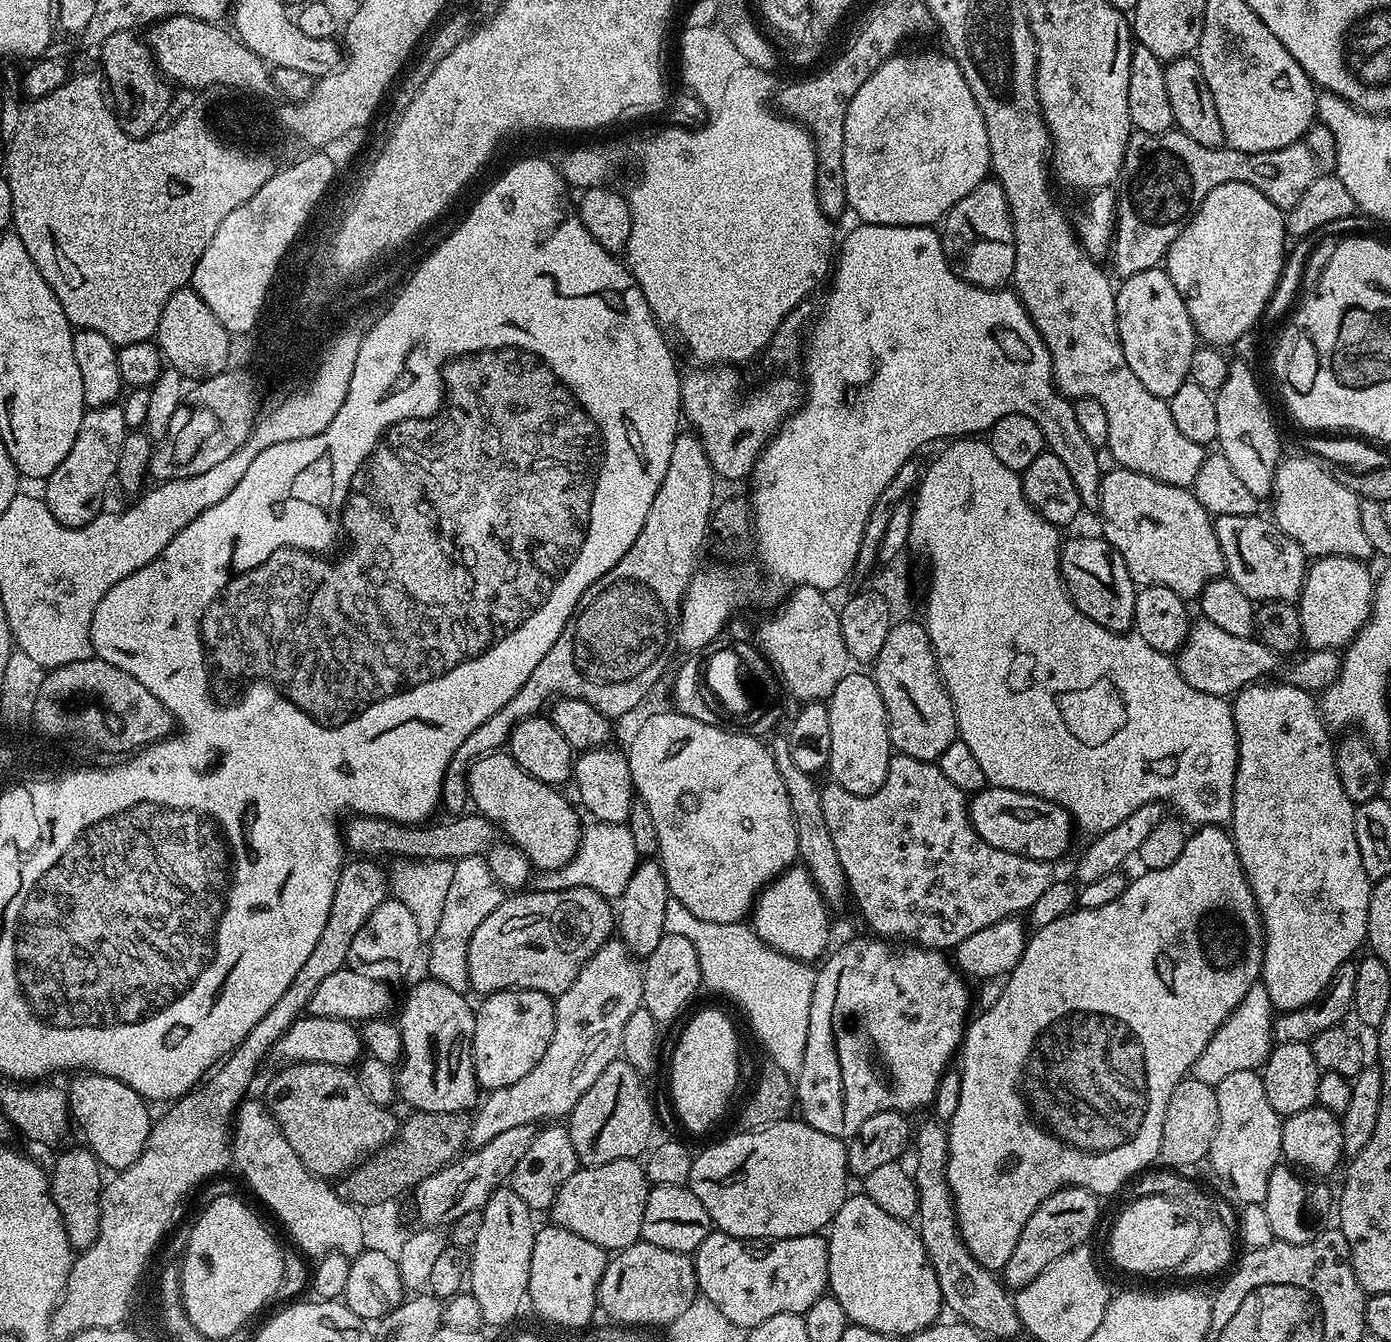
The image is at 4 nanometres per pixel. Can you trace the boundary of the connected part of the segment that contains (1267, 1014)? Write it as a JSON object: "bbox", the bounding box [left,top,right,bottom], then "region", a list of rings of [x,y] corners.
{"bbox":[1191,982,1274,1086],"region":[[[1257,982],[1242,998],[1242,1002],[1230,1013],[1228,1019],[1210,1038],[1206,1050],[1196,1059],[1196,1065],[1192,1067],[1191,1075],[1195,1079],[1215,1086],[1227,1078],[1229,1074],[1235,1074],[1237,1070],[1256,1070],[1267,1060],[1269,1052],[1274,1047],[1272,1025],[1274,1023],[1274,1009],[1270,998],[1266,994],[1263,983]]]}

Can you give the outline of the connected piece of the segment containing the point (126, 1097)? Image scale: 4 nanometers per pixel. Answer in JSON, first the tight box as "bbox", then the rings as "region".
{"bbox":[66,1072,154,1170],"region":[[[97,1072],[76,1074],[71,1080],[72,1085],[66,1088],[68,1111],[75,1127],[77,1124],[84,1135],[83,1143],[105,1169],[119,1170],[133,1164],[138,1154],[142,1154],[154,1123],[144,1097],[118,1078]]]}

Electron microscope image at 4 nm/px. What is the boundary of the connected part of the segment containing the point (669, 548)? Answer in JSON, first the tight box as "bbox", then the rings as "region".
{"bbox":[440,434,718,814],"region":[[[695,434],[677,435],[674,450],[670,450],[670,466],[666,466],[666,478],[662,478],[662,486],[658,486],[658,494],[654,494],[654,502],[646,514],[646,522],[642,522],[642,530],[638,530],[638,538],[634,538],[634,546],[622,554],[620,561],[614,565],[598,582],[594,582],[582,594],[572,611],[572,617],[566,622],[562,634],[550,646],[546,658],[534,666],[534,674],[522,682],[522,690],[498,710],[498,714],[490,714],[478,730],[472,731],[466,742],[454,750],[454,758],[446,766],[446,774],[442,778],[440,804],[448,814],[460,814],[469,807],[468,772],[472,761],[479,756],[488,756],[492,752],[501,751],[507,745],[510,734],[518,722],[531,716],[539,716],[545,711],[544,703],[548,699],[567,698],[590,702],[594,710],[609,718],[624,716],[632,712],[648,696],[648,691],[659,682],[672,660],[672,651],[678,648],[678,629],[680,626],[680,607],[688,589],[688,583],[698,571],[696,555],[704,544],[704,535],[709,535],[714,515],[714,501],[718,477],[712,470],[712,463],[702,446],[700,437]]]}

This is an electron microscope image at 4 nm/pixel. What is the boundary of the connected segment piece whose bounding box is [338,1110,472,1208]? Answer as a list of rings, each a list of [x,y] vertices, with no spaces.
[[[416,1110],[411,1115],[412,1117],[405,1124],[403,1121],[399,1125],[396,1137],[390,1143],[361,1160],[351,1172],[339,1181],[338,1191],[343,1200],[348,1200],[350,1203],[364,1208],[373,1206],[374,1203],[400,1198],[403,1192],[411,1193],[416,1185],[422,1183],[426,1178],[430,1178],[430,1174],[453,1163],[465,1151],[468,1135],[472,1129],[472,1116],[468,1112],[421,1112]]]

